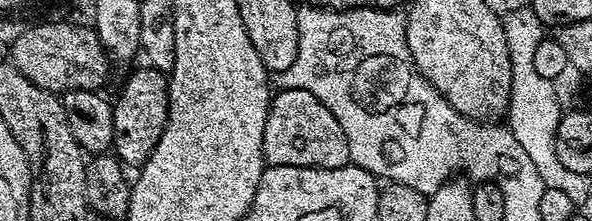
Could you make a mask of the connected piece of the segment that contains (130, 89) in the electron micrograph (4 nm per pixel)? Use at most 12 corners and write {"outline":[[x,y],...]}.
{"outline":[[137,68],[113,105],[122,165],[153,153],[169,109],[164,71]]}

